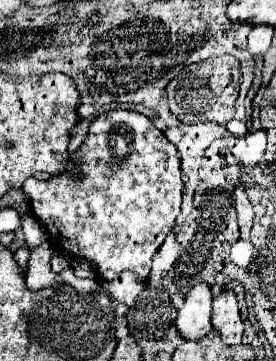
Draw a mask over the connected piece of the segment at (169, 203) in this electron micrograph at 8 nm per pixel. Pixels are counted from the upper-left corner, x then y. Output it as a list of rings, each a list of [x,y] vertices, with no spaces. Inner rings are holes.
[[[109,111],[91,121],[87,139],[73,155],[77,165],[81,157],[79,169],[83,179],[73,181],[71,177],[57,175],[47,181],[29,177],[23,183],[21,189],[31,203],[33,215],[47,229],[55,251],[93,263],[99,279],[113,281],[121,271],[133,271],[141,281],[145,281],[151,271],[151,259],[163,245],[169,231],[175,227],[175,217],[179,215],[181,207],[183,183],[175,145],[145,115],[133,111]]]

